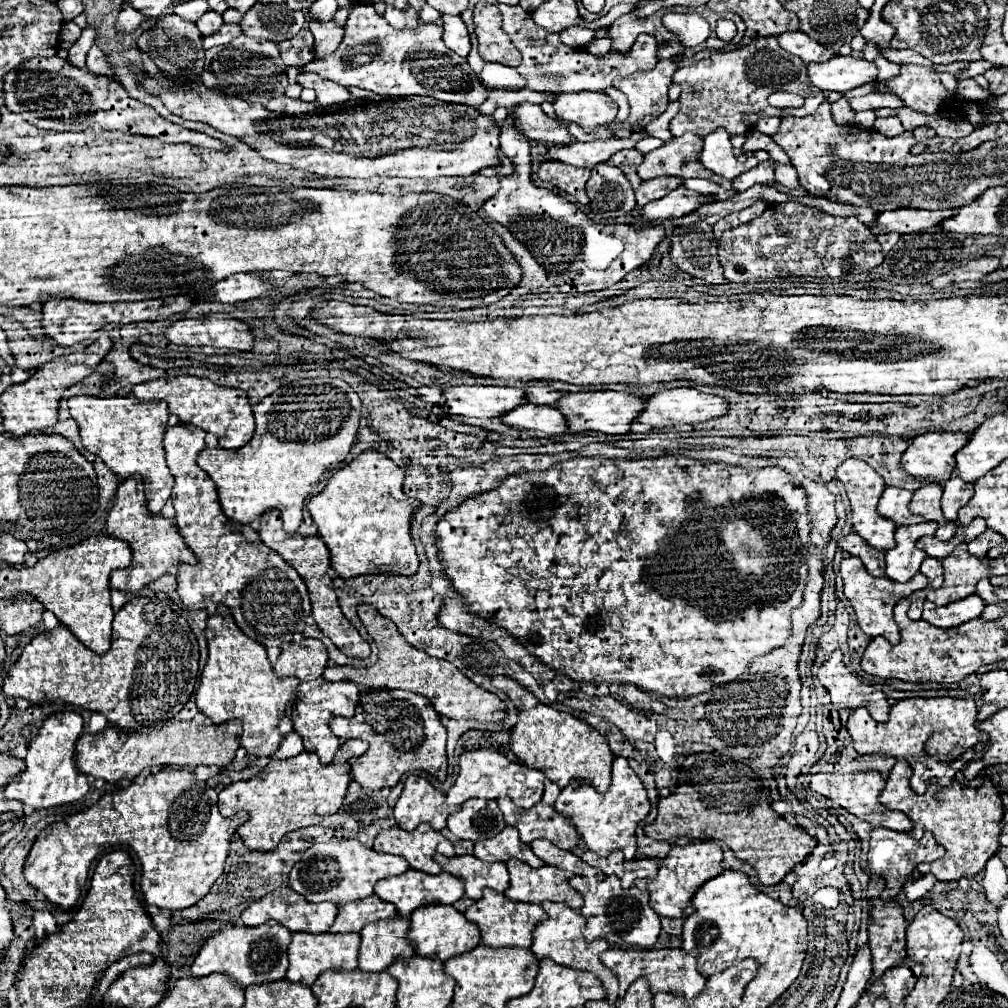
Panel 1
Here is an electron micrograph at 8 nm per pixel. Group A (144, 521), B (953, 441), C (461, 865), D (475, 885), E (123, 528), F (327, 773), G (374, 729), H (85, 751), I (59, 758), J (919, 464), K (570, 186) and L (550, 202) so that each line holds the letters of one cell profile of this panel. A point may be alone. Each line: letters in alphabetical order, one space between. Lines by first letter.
A E
B J
C D
F
G
H
I
K
L

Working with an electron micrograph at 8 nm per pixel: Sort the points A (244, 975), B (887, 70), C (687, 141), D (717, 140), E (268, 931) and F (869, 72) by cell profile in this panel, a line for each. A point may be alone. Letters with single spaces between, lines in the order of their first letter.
A E
B
C
D
F

